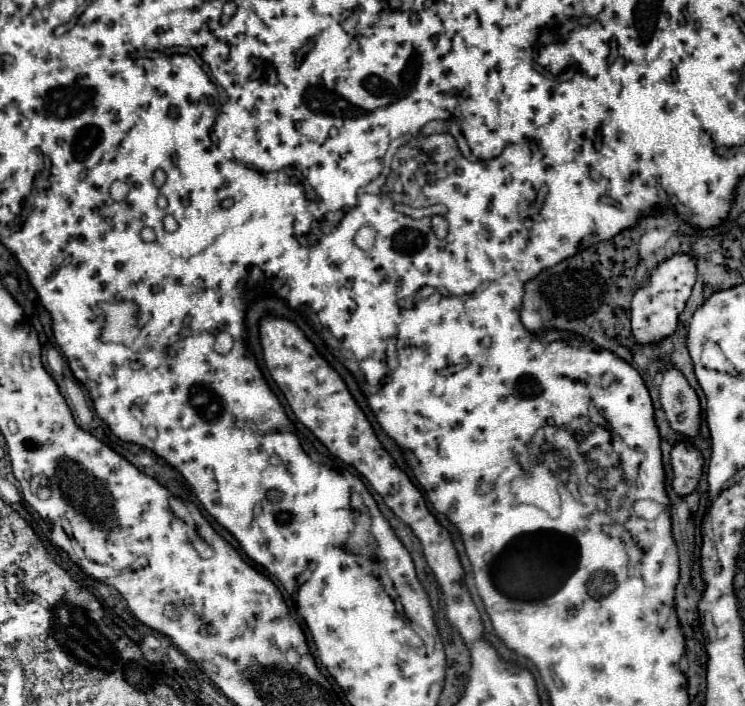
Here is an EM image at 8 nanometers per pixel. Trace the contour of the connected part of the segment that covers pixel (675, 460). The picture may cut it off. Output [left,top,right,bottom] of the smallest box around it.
[672,442,702,496]

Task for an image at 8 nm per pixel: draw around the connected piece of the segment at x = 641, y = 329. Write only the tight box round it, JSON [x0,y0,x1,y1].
[632,254,696,344]

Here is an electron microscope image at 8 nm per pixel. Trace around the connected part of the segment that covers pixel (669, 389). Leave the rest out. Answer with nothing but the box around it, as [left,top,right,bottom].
[660,362,700,438]

